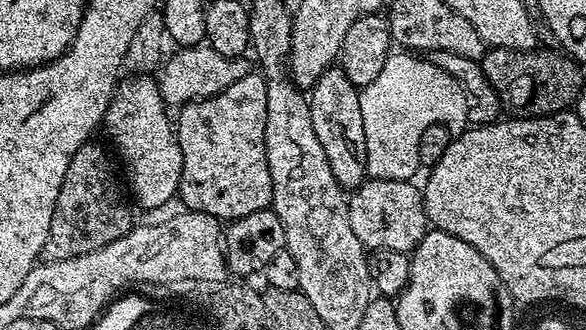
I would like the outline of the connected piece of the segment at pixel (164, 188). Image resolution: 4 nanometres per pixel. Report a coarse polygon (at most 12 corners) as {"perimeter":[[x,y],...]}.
{"perimeter":[[149,75],[124,78],[103,117],[134,204],[178,194],[183,156]]}

